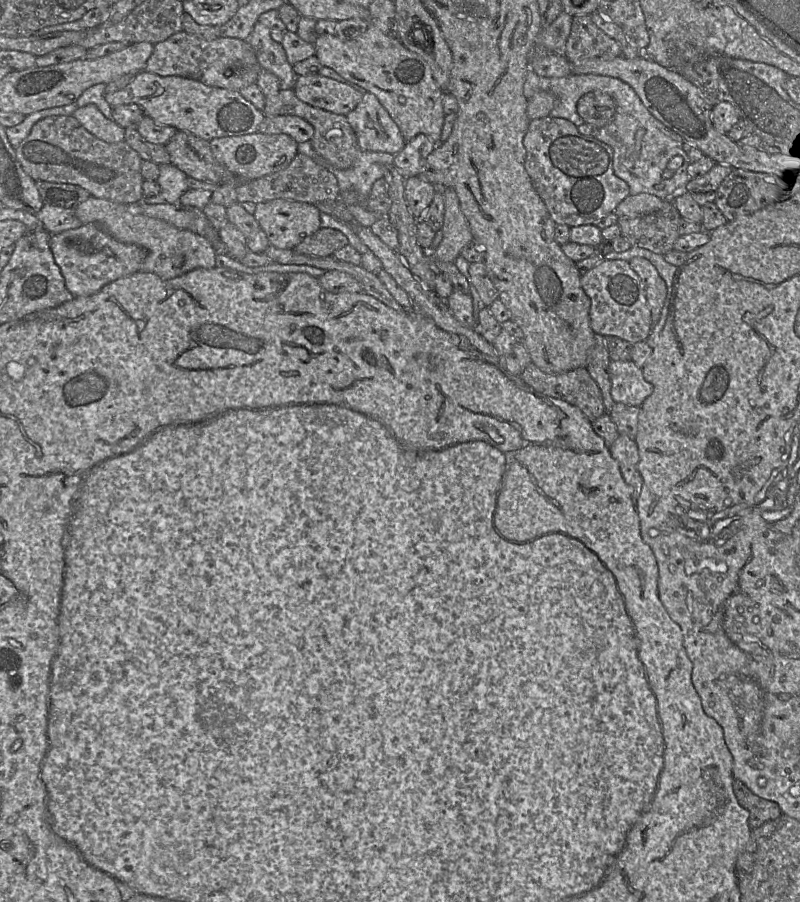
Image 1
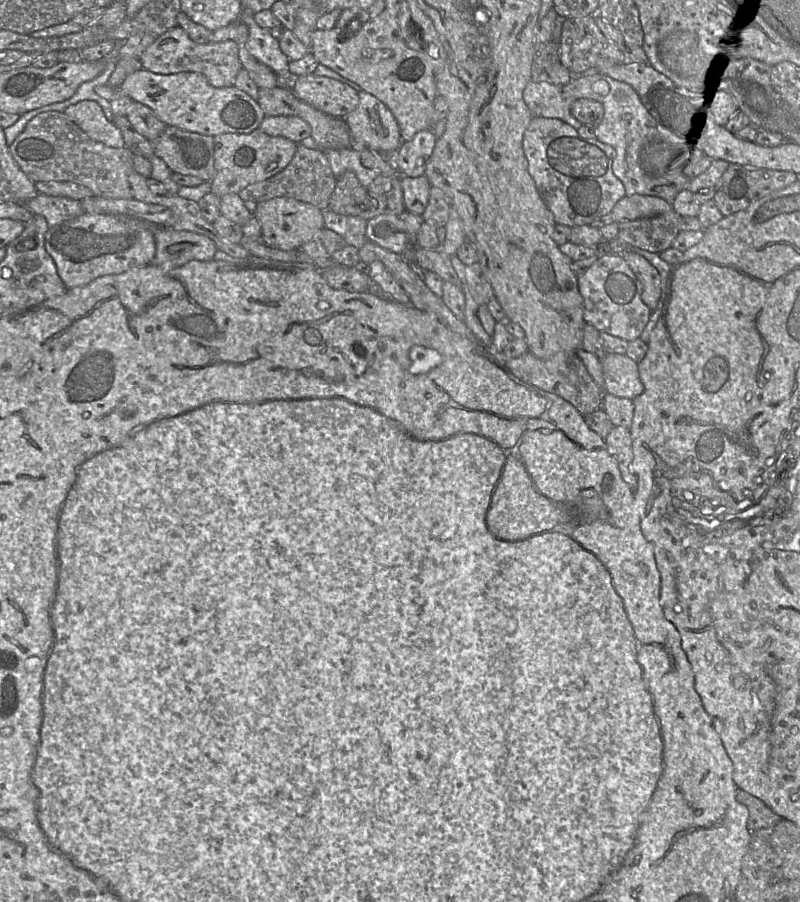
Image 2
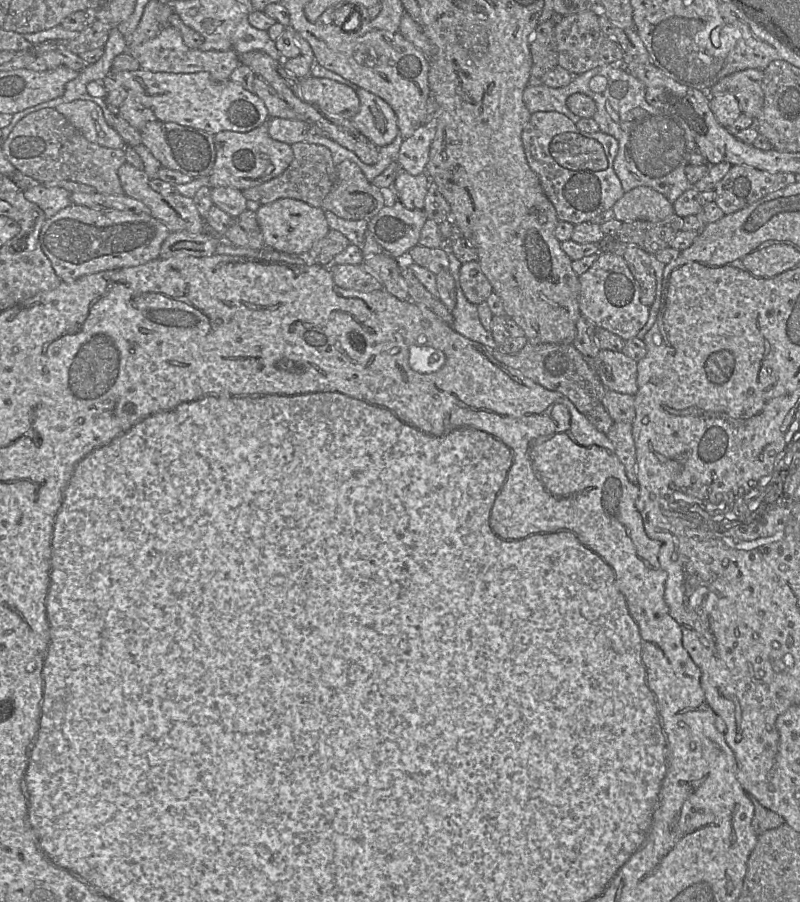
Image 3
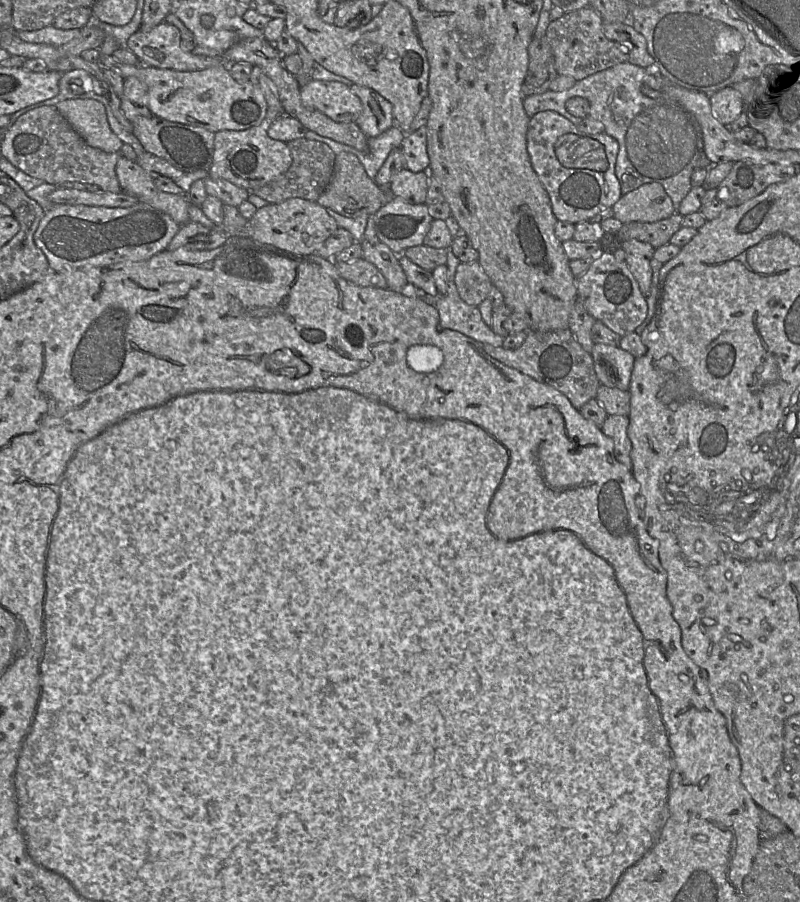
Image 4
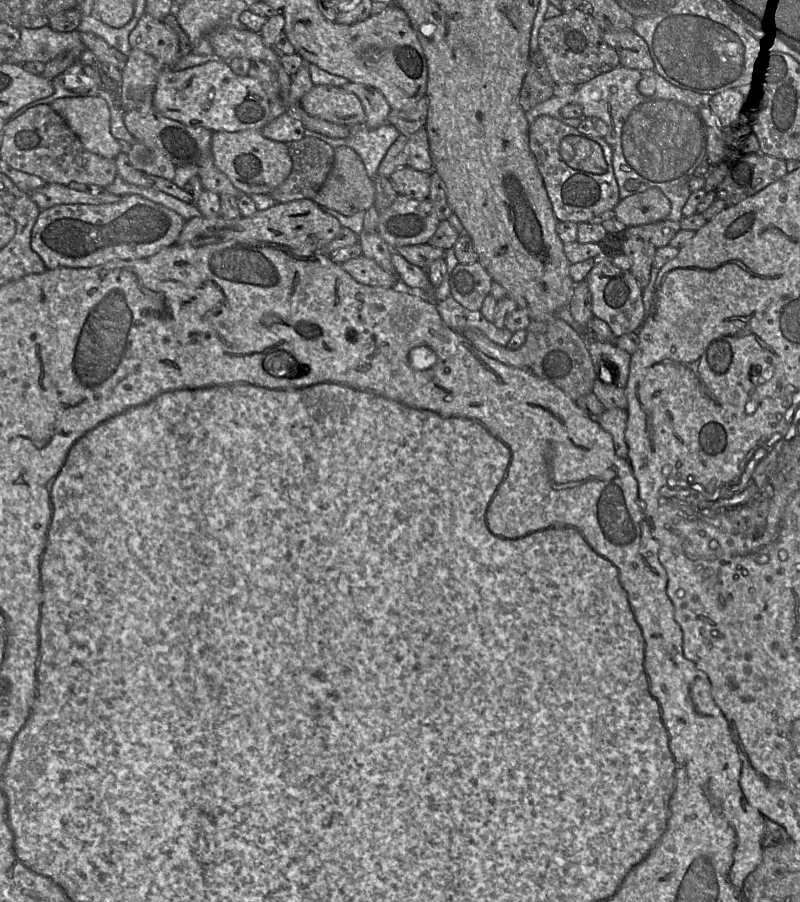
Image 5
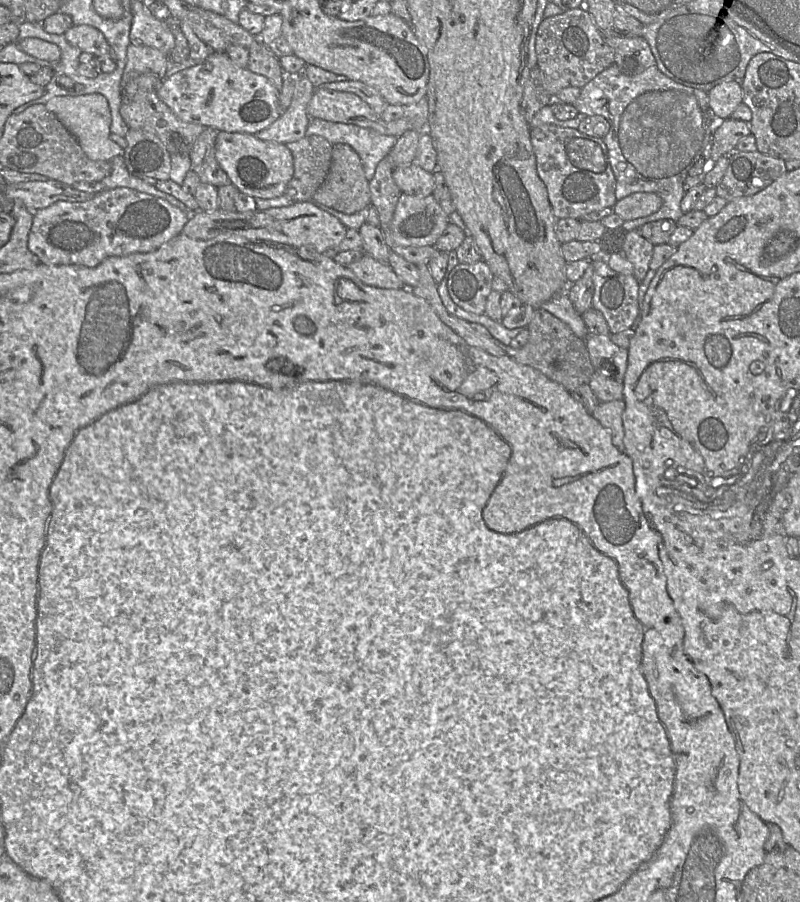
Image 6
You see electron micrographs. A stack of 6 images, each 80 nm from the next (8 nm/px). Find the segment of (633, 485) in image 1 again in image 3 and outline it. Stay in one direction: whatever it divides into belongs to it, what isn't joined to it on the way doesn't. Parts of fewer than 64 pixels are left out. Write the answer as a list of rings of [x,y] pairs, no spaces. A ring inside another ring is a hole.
[[[614,422],[608,433],[608,439],[613,443],[614,450],[625,468],[628,479],[637,484],[635,444],[632,437],[632,423]]]

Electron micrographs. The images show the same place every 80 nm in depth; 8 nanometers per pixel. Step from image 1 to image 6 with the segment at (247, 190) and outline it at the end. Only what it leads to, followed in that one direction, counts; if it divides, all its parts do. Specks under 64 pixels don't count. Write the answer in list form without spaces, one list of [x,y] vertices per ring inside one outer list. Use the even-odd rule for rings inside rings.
[[[305,135],[285,145],[293,156],[294,173],[283,195],[292,203],[312,201],[330,170],[333,145],[319,135]]]

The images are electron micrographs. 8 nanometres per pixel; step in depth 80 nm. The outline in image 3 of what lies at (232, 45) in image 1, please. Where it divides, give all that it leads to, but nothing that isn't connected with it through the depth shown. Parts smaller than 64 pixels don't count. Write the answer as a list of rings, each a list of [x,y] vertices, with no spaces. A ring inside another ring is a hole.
[[[169,24],[156,37],[138,45],[129,44],[128,52],[140,63],[142,69],[168,73],[208,72],[216,81],[230,79],[231,73],[240,65],[239,56],[233,49],[201,51],[189,48],[185,45],[181,32]]]

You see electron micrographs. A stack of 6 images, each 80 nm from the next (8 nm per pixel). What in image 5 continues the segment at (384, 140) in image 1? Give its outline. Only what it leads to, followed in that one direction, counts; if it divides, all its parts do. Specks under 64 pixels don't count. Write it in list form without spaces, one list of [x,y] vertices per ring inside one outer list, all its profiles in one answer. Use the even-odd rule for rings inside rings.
[[[353,82],[343,85],[341,88],[359,98],[366,115],[366,127],[375,129],[388,123],[387,118],[392,109],[377,89]]]

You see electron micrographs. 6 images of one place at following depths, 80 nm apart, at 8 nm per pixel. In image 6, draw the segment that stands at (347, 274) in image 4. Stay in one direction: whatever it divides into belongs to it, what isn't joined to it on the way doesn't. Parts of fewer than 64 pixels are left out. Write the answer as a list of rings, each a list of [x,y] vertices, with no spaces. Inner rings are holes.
[[[365,253],[359,261],[348,267],[366,285],[384,289],[400,289],[405,286],[388,263],[382,263]]]

